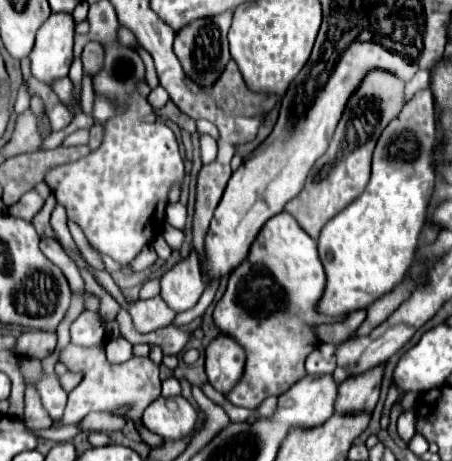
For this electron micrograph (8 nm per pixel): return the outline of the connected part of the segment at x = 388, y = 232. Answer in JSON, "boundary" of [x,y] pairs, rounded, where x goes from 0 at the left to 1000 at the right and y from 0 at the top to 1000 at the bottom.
{"boundary":[[[942,191],[898,221],[889,243],[836,299],[823,343],[823,386],[801,425],[712,495],[704,547],[721,581],[726,625],[717,651],[708,651],[708,677],[739,685],[810,668],[894,607],[916,573],[929,495],[938,490],[947,434],[956,430],[965,312],[960,208]]]}

